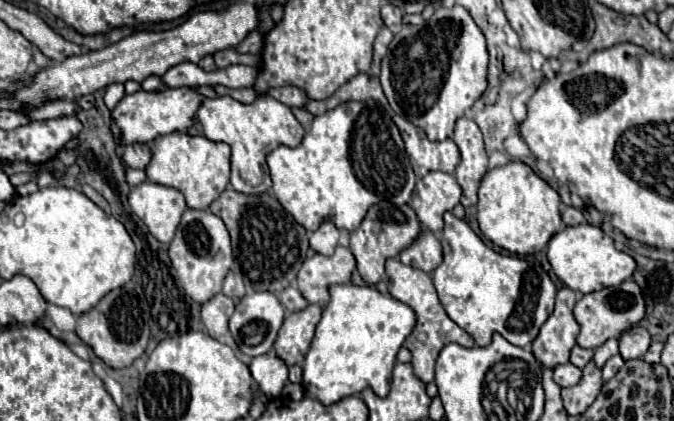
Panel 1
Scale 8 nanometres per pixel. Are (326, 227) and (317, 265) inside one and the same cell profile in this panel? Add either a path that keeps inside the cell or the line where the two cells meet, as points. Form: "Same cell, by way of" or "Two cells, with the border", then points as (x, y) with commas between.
Two cells, with the border (316, 253), (322, 254), (323, 256), (332, 256), (334, 254), (335, 248), (340, 243)

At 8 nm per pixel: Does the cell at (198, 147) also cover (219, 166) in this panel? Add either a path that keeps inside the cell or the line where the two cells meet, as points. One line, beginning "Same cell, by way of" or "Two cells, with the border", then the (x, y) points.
Same cell, by way of (214, 150)

